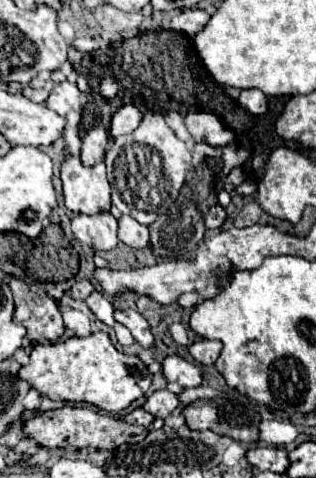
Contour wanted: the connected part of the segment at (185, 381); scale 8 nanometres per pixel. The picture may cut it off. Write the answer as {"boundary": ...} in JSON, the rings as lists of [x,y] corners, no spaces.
{"boundary":[[[166,357],[164,359],[164,377],[170,383],[178,383],[184,389],[202,385],[202,371],[198,365],[182,359],[182,357]]]}

